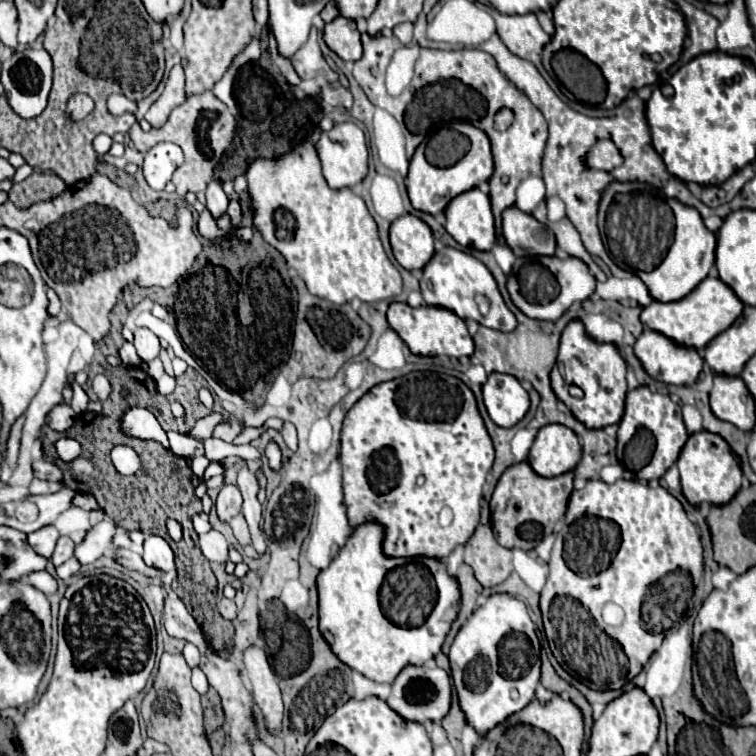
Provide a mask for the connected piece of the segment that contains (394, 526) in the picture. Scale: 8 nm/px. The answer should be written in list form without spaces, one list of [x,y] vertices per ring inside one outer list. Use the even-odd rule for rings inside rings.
[[[409,373],[375,385],[349,409],[343,421],[339,459],[343,469],[343,500],[351,527],[367,521],[379,523],[385,529],[383,553],[387,557],[429,557],[445,561],[477,529],[483,485],[495,455],[475,397],[463,381],[439,373]],[[419,475],[425,477],[423,487],[417,485]]]

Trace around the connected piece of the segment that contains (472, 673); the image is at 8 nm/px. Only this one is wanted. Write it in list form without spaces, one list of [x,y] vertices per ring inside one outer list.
[[[491,595],[459,629],[451,651],[451,677],[465,721],[479,733],[491,731],[535,697],[539,683],[539,641],[523,601],[511,595]]]

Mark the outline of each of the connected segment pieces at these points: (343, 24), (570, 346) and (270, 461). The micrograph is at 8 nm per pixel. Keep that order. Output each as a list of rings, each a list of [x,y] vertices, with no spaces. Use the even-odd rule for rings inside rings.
[[[337,17],[325,25],[323,37],[327,47],[337,53],[343,61],[357,61],[361,59],[361,35],[357,31],[355,21]]]
[[[571,321],[563,335],[557,363],[551,371],[551,387],[555,395],[571,409],[577,421],[589,429],[603,429],[621,421],[627,395],[627,364],[615,345],[597,343],[587,337],[581,321]],[[569,385],[583,389],[583,399],[575,399],[567,393]]]
[[[271,441],[267,447],[265,447],[265,459],[267,459],[267,465],[273,469],[273,471],[279,471],[281,465],[283,465],[283,451],[281,447]]]

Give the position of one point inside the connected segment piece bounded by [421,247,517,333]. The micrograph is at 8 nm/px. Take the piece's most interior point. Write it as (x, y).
(452, 279)

